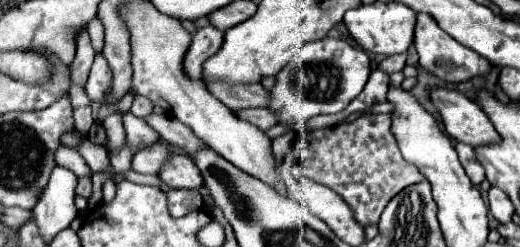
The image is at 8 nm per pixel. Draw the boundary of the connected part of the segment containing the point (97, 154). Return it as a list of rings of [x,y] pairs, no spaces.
[[[85,138],[81,142],[78,152],[85,158],[85,162],[89,164],[89,168],[93,172],[109,172],[111,176],[115,176],[115,170],[111,168],[109,153],[105,147],[94,145],[88,138]]]

